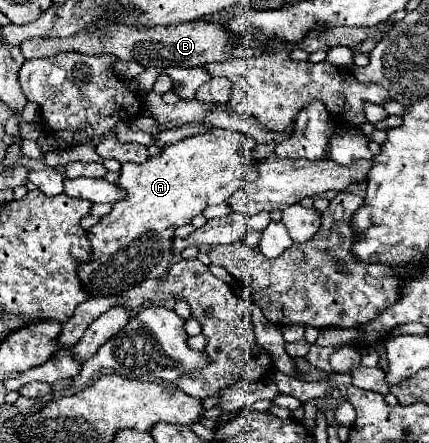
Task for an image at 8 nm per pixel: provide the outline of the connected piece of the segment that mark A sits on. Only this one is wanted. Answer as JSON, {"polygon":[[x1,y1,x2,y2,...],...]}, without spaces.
{"polygon":[[211,129,207,135,193,135,167,145,161,155,147,163,127,163,121,167,115,185,127,193,111,207,109,215,87,233,91,259,79,263,77,277,89,297,119,297,145,279,159,279,171,265,171,241,175,229,191,223,207,205,225,203,239,187,257,177,251,149,255,141,231,129]]}

